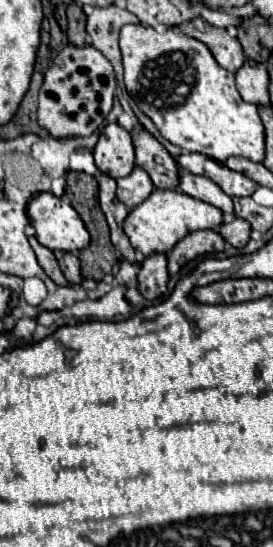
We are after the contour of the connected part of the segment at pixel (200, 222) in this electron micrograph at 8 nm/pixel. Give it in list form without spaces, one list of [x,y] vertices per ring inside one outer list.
[[[155,190],[141,206],[135,206],[125,224],[123,230],[129,236],[135,250],[139,250],[143,256],[151,254],[165,254],[169,252],[179,240],[183,240],[189,232],[195,230],[215,230],[223,224],[223,212],[215,206],[209,206],[197,198],[189,198],[181,190]]]

